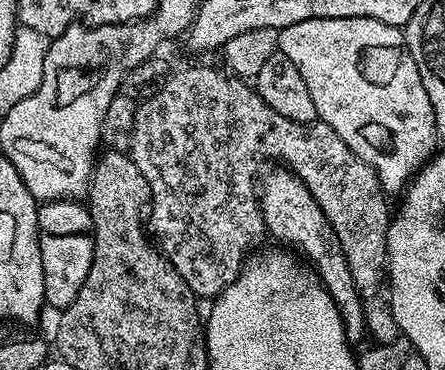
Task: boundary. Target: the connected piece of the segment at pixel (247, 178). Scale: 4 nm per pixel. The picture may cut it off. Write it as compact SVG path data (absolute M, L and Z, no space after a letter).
M185 67L182 71L174 70L163 85L163 89L159 89L159 93L155 93L155 97L144 100L137 108L128 154L135 161L139 173L143 173L143 177L147 179L149 186L147 231L152 242L165 256L166 261L179 273L179 277L183 277L183 281L193 290L194 295L198 297L220 295L221 291L227 289L227 285L231 285L235 281L235 277L241 274L241 268L244 267L245 260L250 258L251 252L254 250L252 247L256 245L257 239L266 238L265 219L261 215L259 202L259 183L257 180L259 170L257 171L257 166L264 159L278 159L281 162L278 164L284 165L293 174L298 175L303 181L303 185L307 185L311 197L315 197L319 209L323 209L327 221L331 221L331 229L335 229L335 237L339 237L339 245L343 245L343 257L347 257L347 269L351 269L351 281L355 281L355 289L361 294L362 300L370 301L369 299L375 298L377 290L380 287L382 290L383 274L387 269L385 246L387 245L387 229L391 218L391 207L389 211L389 203L385 200L388 199L387 192L382 189L381 182L373 171L373 167L364 163L354 151L347 149L343 137L339 137L339 133L335 133L335 129L331 129L331 125L320 121L315 123L287 121L287 117L275 113L275 109L268 107L257 96L256 90L248 82L242 81L224 70L221 71L216 71L213 67Z

